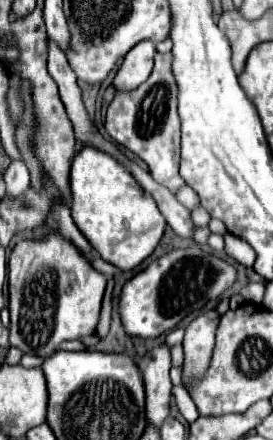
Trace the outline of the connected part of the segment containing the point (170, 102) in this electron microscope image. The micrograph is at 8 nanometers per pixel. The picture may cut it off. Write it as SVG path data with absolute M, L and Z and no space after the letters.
M156 54L156 64L150 78L136 90L124 96L114 96L104 122L104 128L112 136L112 140L140 156L148 164L154 180L162 182L170 192L176 192L180 186L184 186L184 180L178 174L180 118L176 106L178 86L172 74L172 54Z

